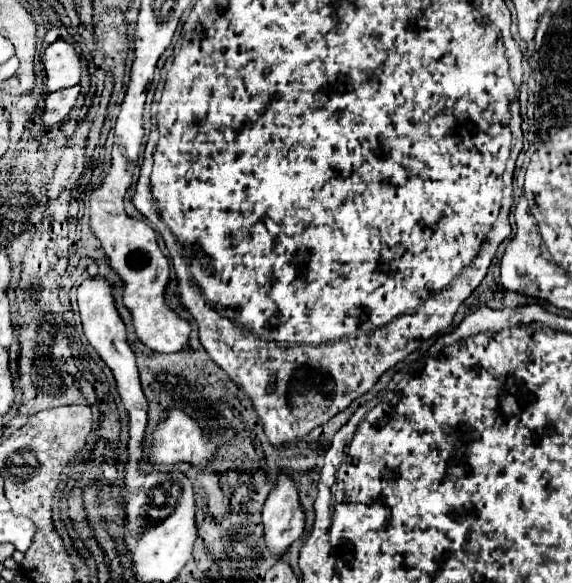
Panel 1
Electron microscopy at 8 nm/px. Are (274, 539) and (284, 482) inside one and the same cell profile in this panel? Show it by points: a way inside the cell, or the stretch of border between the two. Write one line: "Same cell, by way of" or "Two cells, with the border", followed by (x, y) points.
Same cell, by way of (275, 511)

